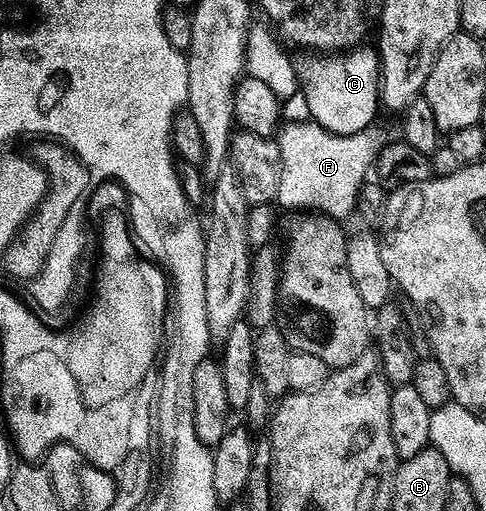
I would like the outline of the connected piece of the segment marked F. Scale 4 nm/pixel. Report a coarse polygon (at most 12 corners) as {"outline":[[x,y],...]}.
{"outline":[[320,124],[277,133],[280,209],[356,211],[381,141]]}

